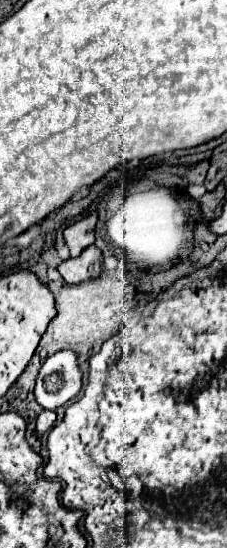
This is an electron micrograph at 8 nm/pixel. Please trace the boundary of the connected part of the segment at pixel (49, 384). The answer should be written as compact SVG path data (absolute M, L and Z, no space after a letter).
M61 349L47 357L41 365L35 381L35 401L43 409L57 409L71 401L81 391L81 369L77 355L69 349Z

